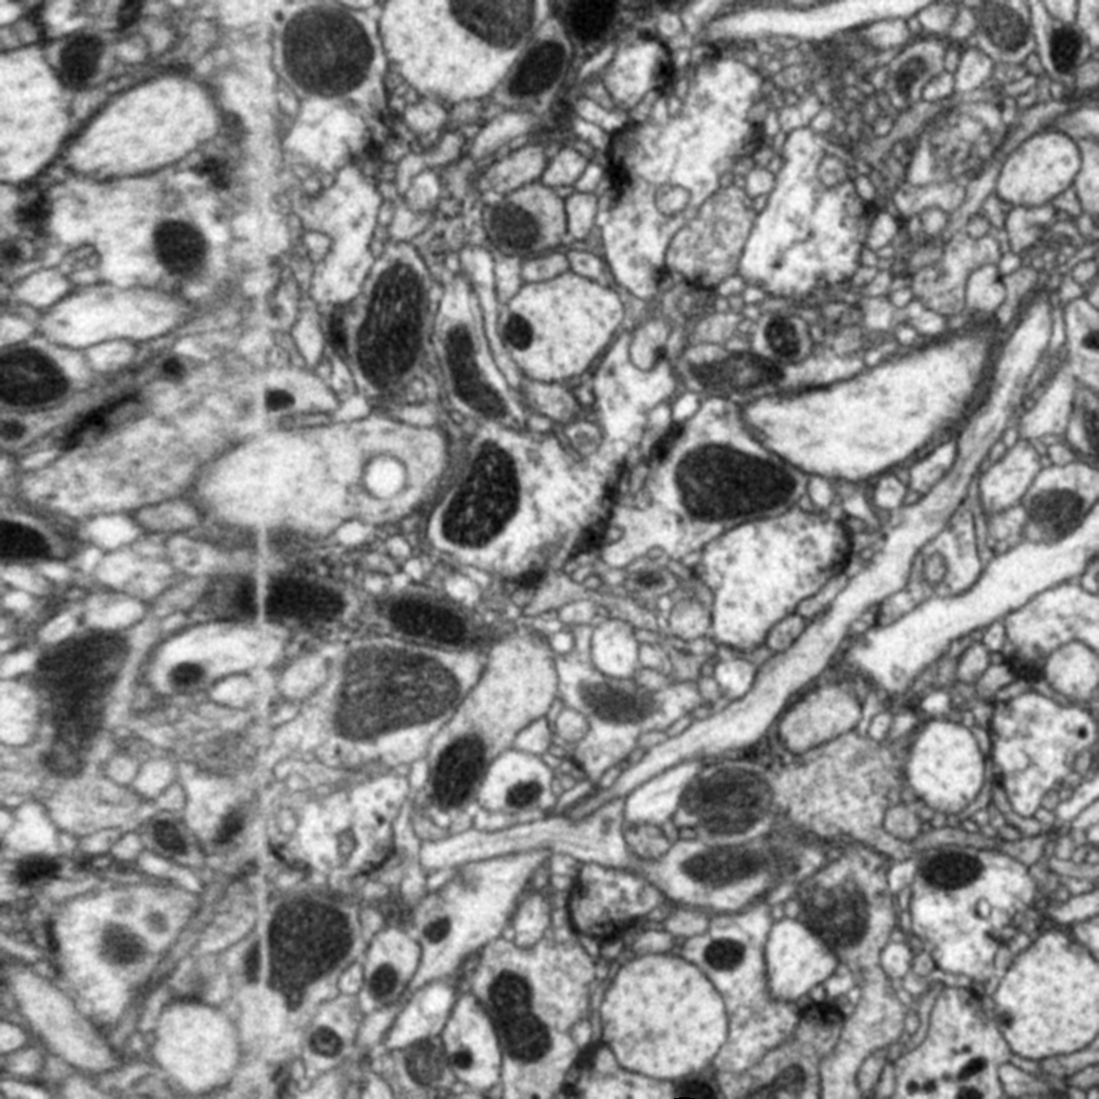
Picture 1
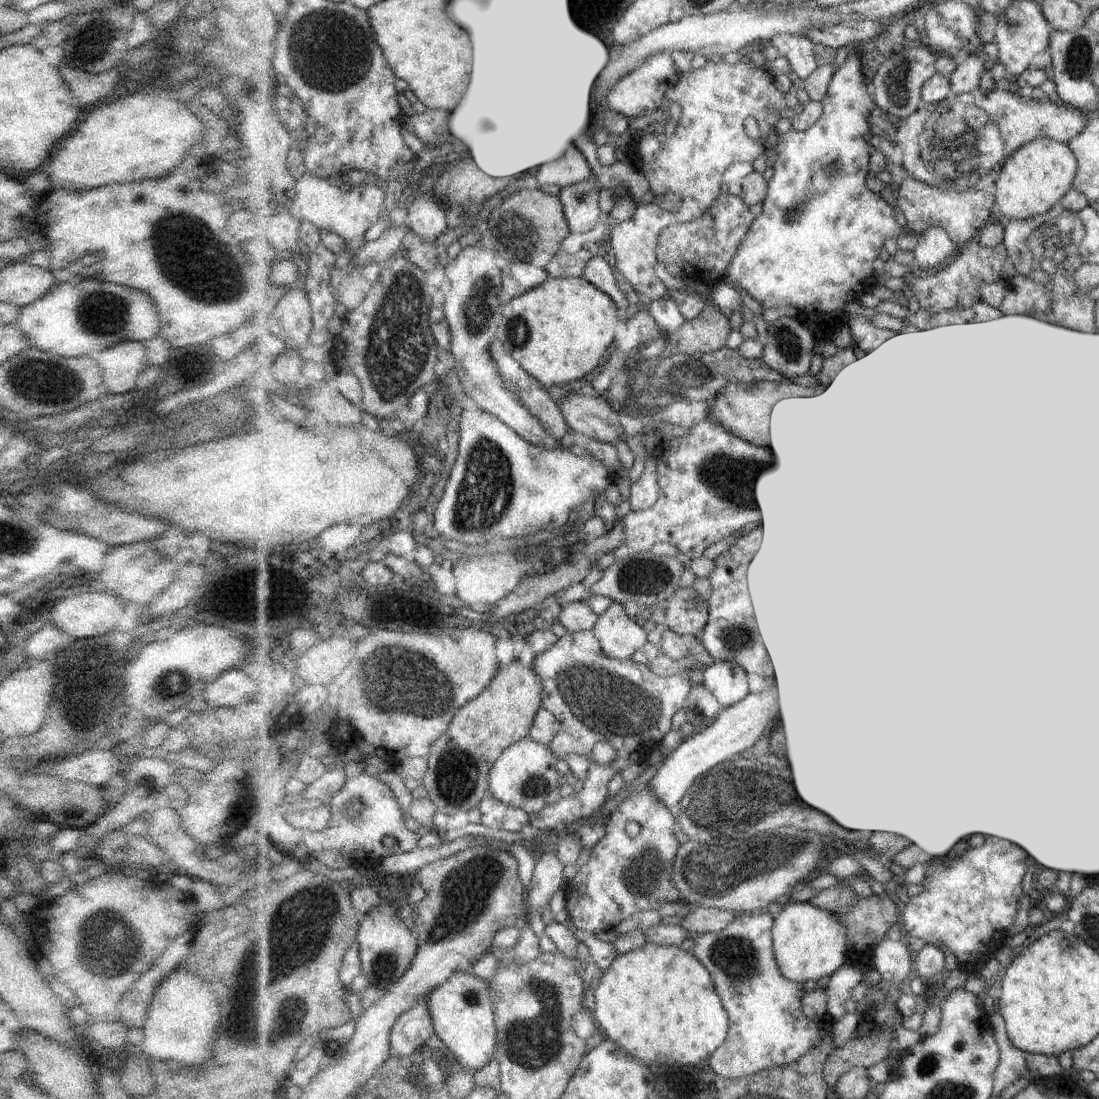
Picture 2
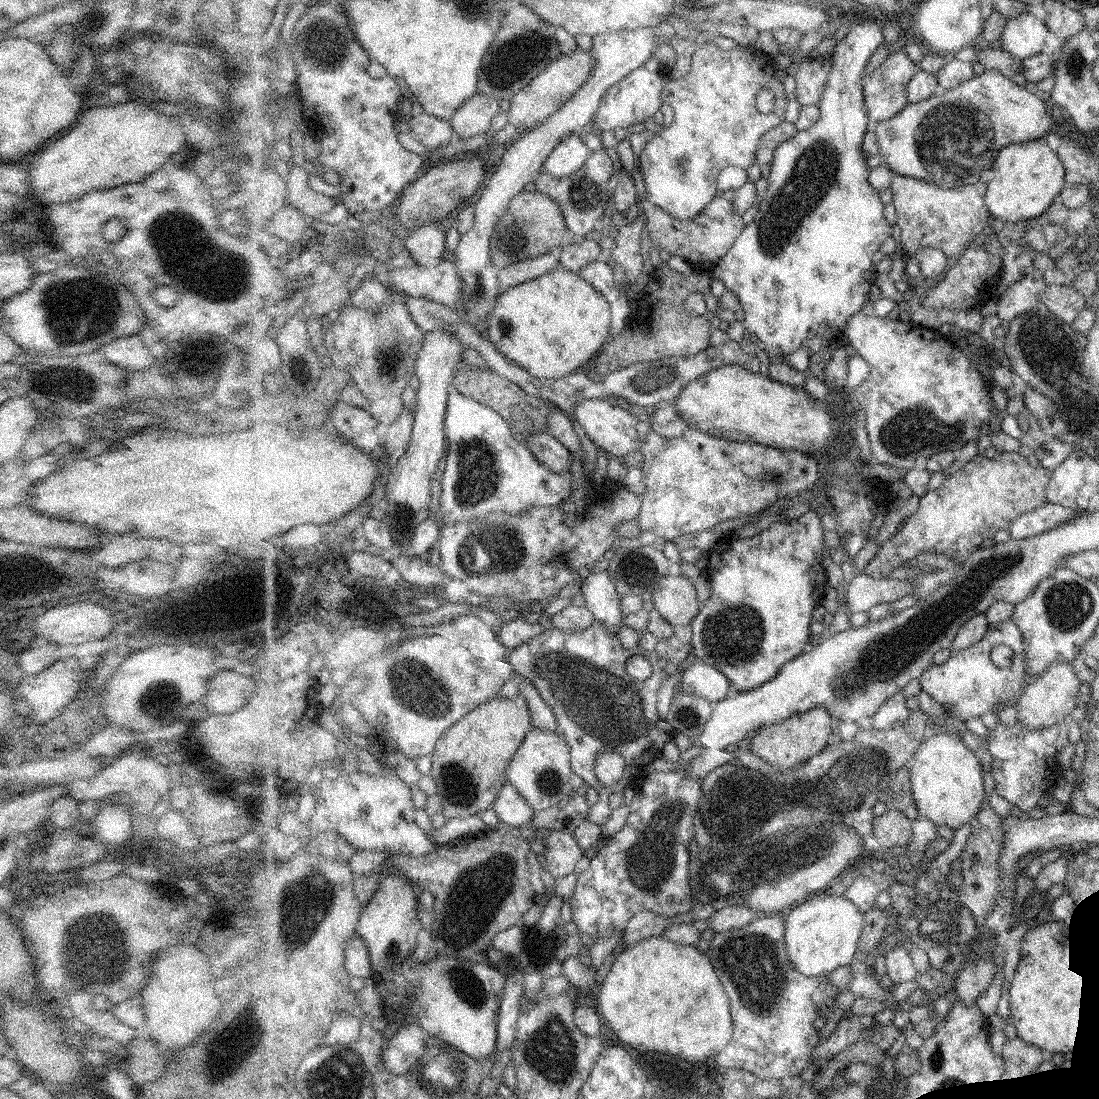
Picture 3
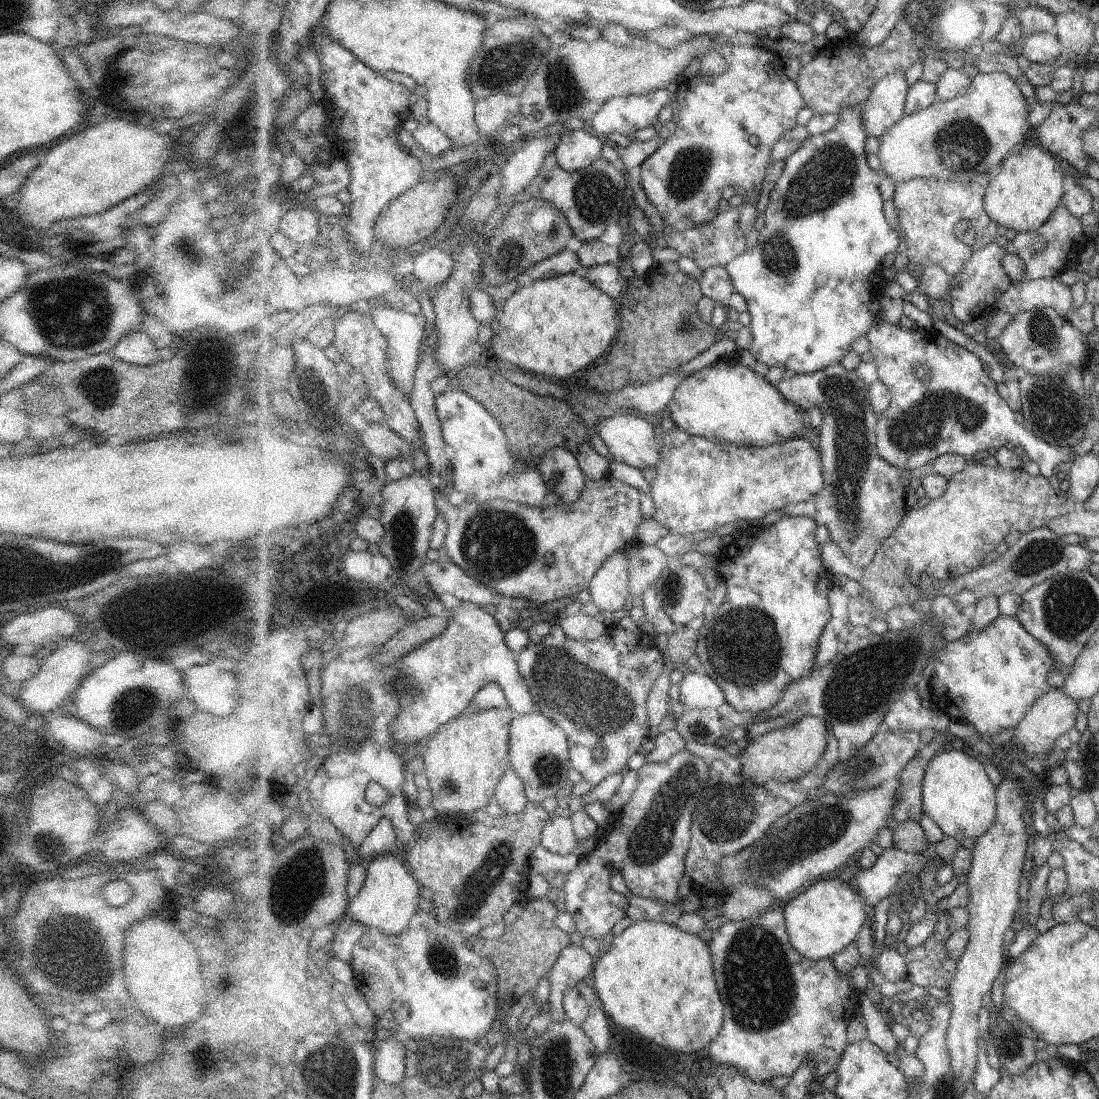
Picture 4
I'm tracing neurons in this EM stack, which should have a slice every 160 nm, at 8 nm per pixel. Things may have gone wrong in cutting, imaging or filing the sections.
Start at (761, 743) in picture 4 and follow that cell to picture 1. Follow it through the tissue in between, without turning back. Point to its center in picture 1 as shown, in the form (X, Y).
(828, 712)

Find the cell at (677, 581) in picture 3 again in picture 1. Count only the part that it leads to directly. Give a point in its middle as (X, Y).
(689, 620)

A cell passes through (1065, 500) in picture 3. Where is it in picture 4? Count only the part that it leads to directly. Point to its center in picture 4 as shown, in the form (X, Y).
(1086, 472)

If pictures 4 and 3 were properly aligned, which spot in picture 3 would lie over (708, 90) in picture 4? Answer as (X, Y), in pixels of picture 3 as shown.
(701, 86)

